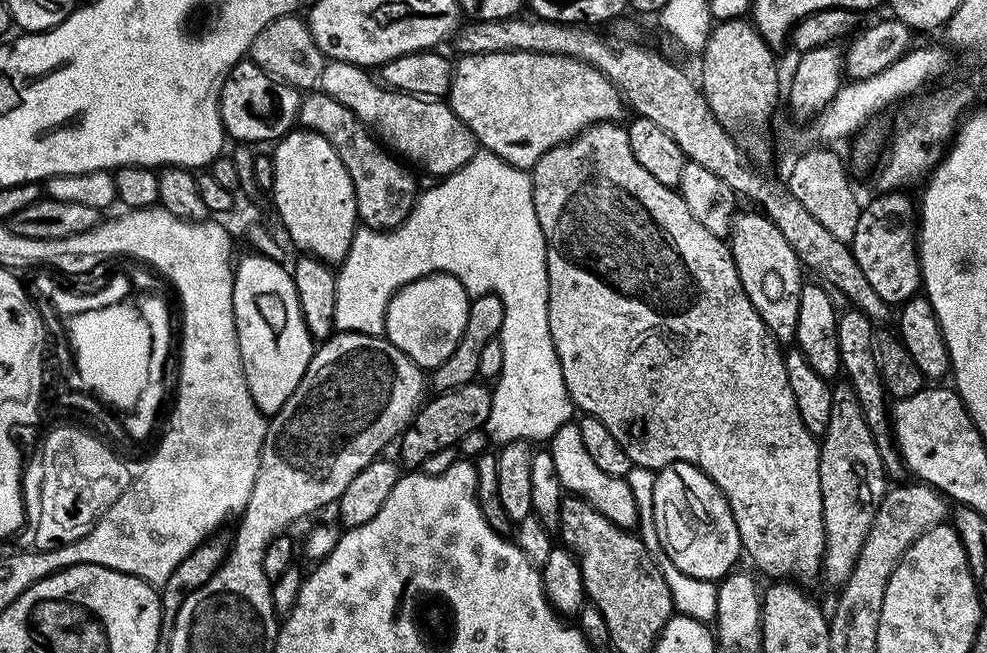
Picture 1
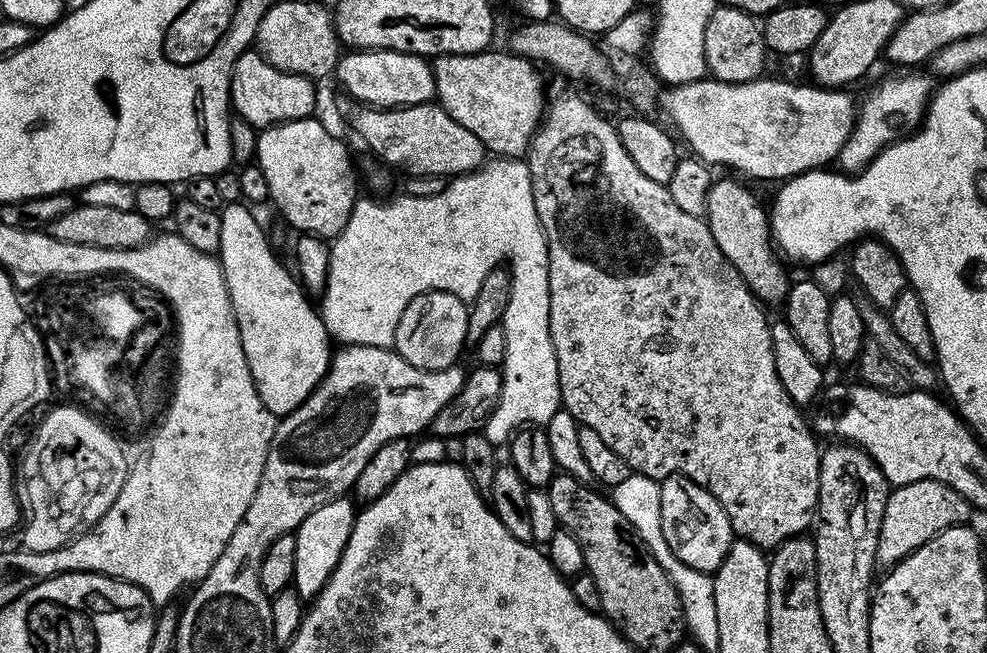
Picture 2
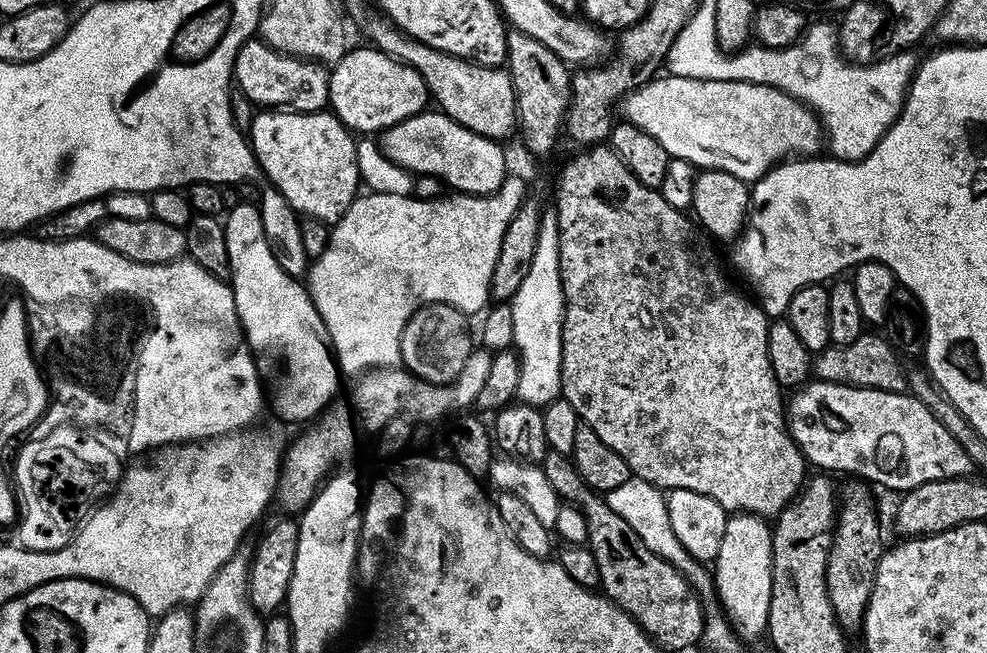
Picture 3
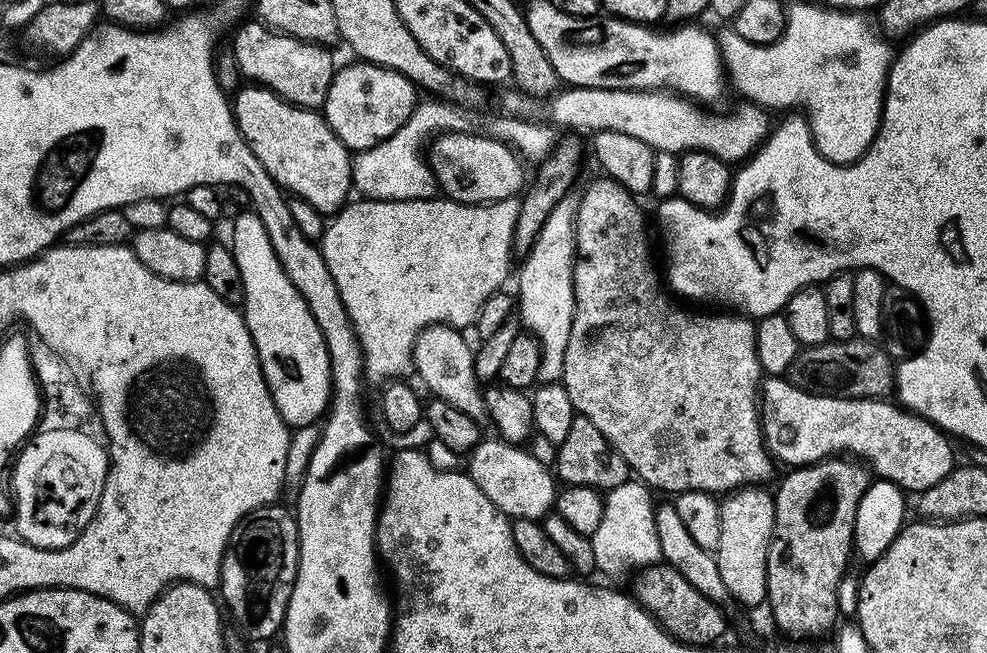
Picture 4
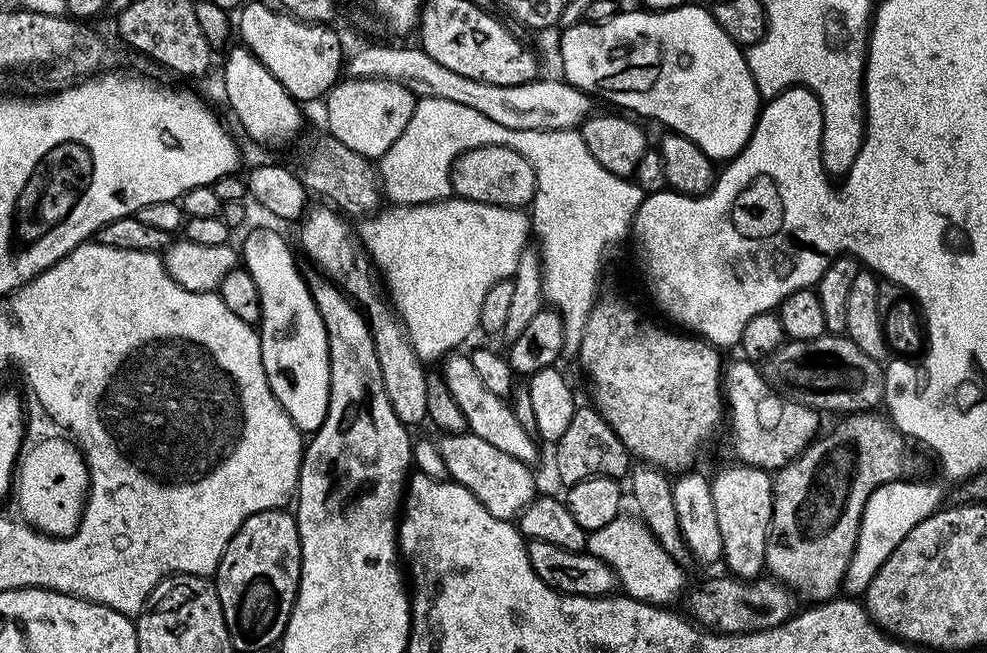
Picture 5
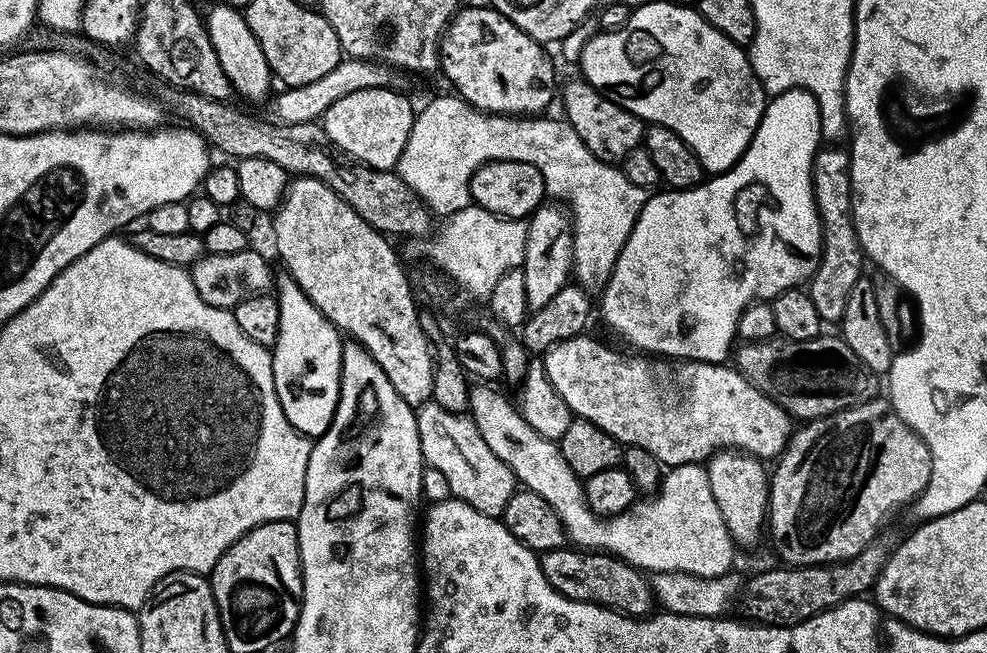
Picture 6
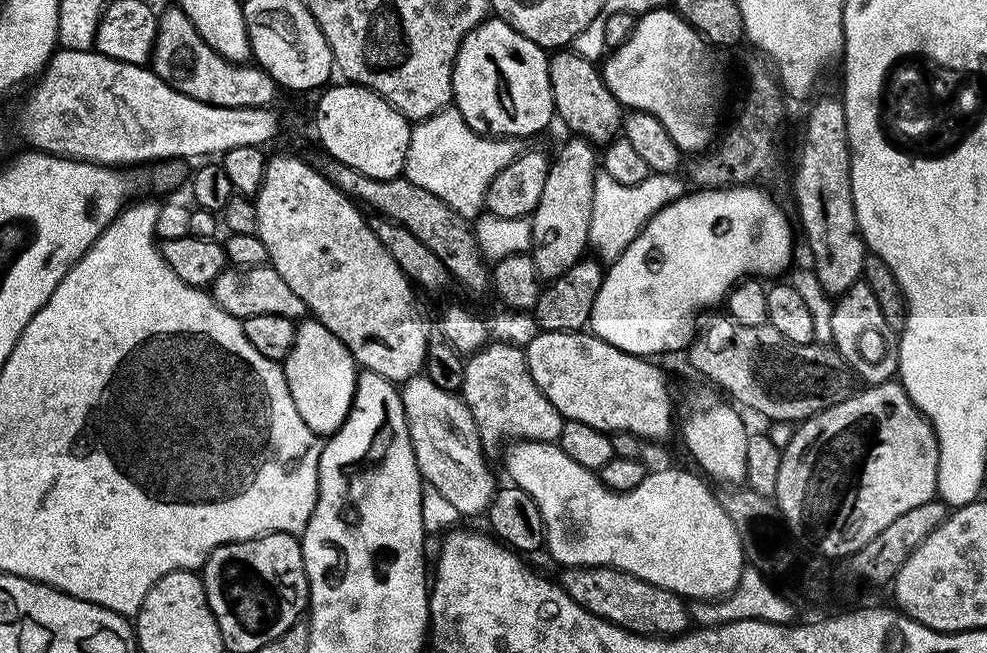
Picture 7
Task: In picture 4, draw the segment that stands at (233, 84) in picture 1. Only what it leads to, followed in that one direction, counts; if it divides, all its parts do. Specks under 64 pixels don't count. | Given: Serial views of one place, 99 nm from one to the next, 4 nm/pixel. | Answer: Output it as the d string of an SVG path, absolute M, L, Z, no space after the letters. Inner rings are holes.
M263 22L255 23L241 23L236 37L230 41L241 77L253 85L269 88L297 108L323 109L334 71L332 56L328 53L331 51L323 44L311 44L293 36L283 36L280 32L273 32Z

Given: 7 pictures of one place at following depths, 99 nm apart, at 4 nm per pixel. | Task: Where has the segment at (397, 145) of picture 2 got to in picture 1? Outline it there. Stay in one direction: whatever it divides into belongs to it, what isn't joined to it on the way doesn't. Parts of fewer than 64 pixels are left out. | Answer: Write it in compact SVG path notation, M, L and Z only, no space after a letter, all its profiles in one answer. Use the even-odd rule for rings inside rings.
M328 60L320 75L318 88L319 91L330 94L334 102L342 102L342 106L353 112L368 127L368 131L397 157L403 158L409 165L417 164L422 171L436 176L432 178L446 177L466 166L470 158L474 158L478 151L474 134L443 99L397 92L396 89L377 82L374 76L372 81L372 76L371 71L362 69L357 64Z

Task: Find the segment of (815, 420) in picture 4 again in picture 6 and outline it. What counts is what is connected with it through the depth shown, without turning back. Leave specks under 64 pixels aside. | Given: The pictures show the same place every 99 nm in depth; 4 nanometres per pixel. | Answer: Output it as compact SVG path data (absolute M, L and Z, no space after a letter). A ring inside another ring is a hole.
M588 335L563 340L543 353L544 369L554 390L562 394L562 402L570 406L573 417L594 422L594 426L606 430L606 434L619 440L621 445L654 454L654 458L658 458L658 462L668 470L683 464L699 464L718 451L732 449L768 462L787 448L794 431L793 417L762 394L762 390L753 386L731 363L684 362L679 365L676 376L672 376L672 368L668 365L671 363L657 362L644 354L627 356L624 352L615 352Z

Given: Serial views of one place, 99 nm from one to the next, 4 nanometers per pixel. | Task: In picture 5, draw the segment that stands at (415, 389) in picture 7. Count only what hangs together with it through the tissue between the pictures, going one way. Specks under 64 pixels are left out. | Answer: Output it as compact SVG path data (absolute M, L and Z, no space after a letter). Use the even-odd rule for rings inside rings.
M471 434L462 436L441 435L438 440L439 450L451 479L466 486L494 518L515 521L520 511L538 494L536 480L532 477L532 468L510 454L502 454L498 446L482 442L482 438Z

